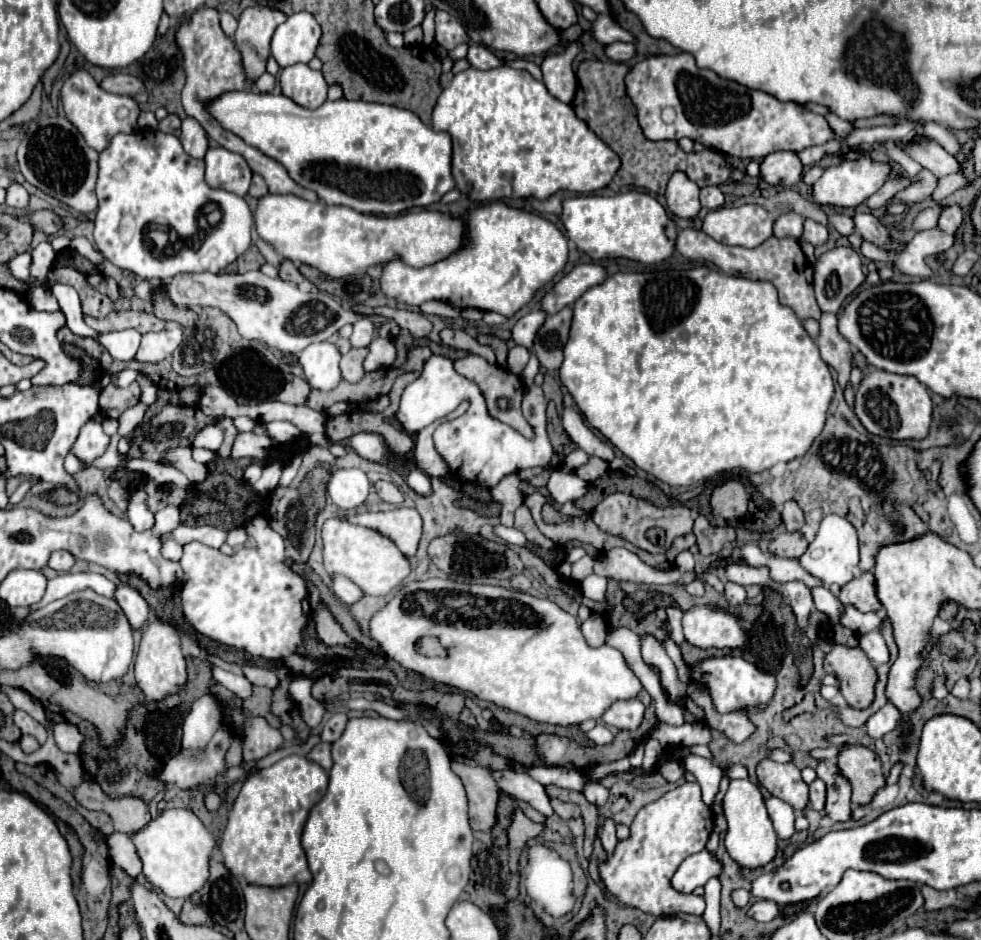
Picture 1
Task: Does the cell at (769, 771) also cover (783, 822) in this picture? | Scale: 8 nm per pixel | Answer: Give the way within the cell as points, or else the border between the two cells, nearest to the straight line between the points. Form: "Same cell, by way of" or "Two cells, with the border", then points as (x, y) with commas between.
Two cells, with the border (772, 796), (776, 796), (776, 798), (781, 798), (782, 800), (784, 800), (784, 802), (790, 804), (790, 806), (792, 806), (796, 813)

